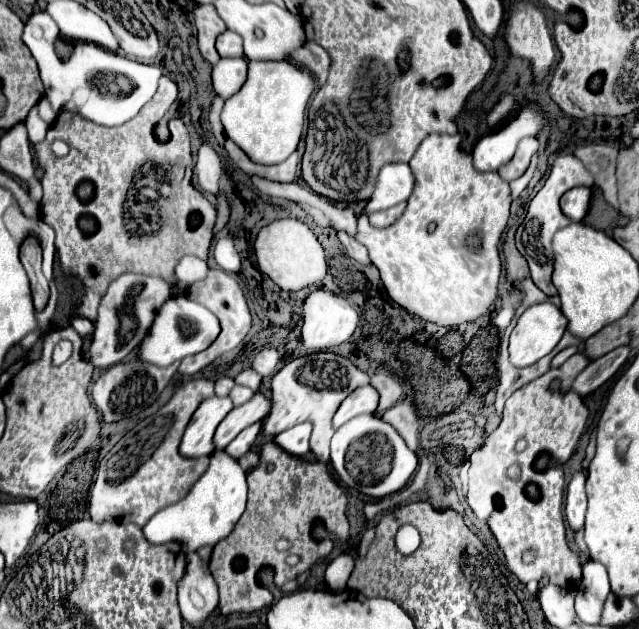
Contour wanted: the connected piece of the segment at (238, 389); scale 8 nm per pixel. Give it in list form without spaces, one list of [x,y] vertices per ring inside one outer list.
[[[234,386],[232,392],[230,392],[230,398],[234,402],[234,406],[240,406],[240,404],[246,404],[248,400],[252,400],[254,396],[254,390],[246,388],[246,386]]]

